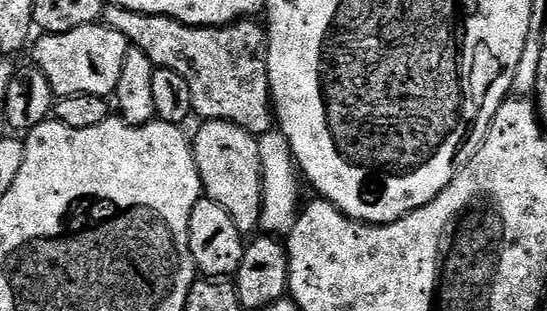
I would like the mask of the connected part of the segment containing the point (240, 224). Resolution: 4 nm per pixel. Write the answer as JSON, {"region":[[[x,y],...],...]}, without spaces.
{"region":[[[206,120],[197,133],[192,133],[191,143],[195,166],[199,170],[201,191],[211,202],[223,206],[235,222],[235,230],[242,234],[258,231],[263,206],[261,163],[257,137],[247,130],[222,120]]]}

